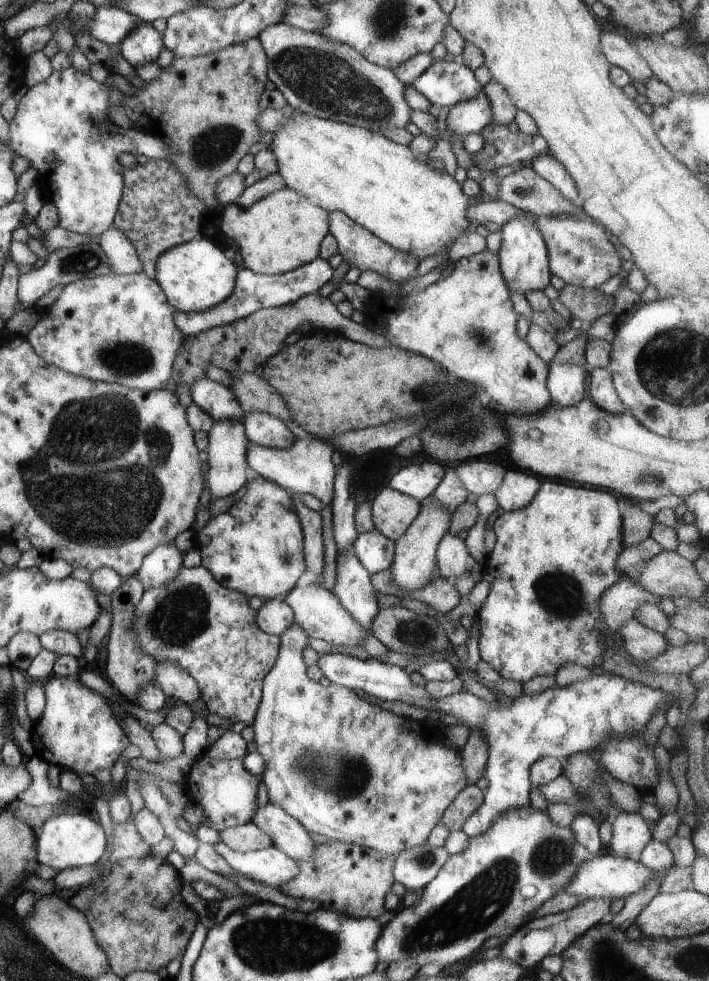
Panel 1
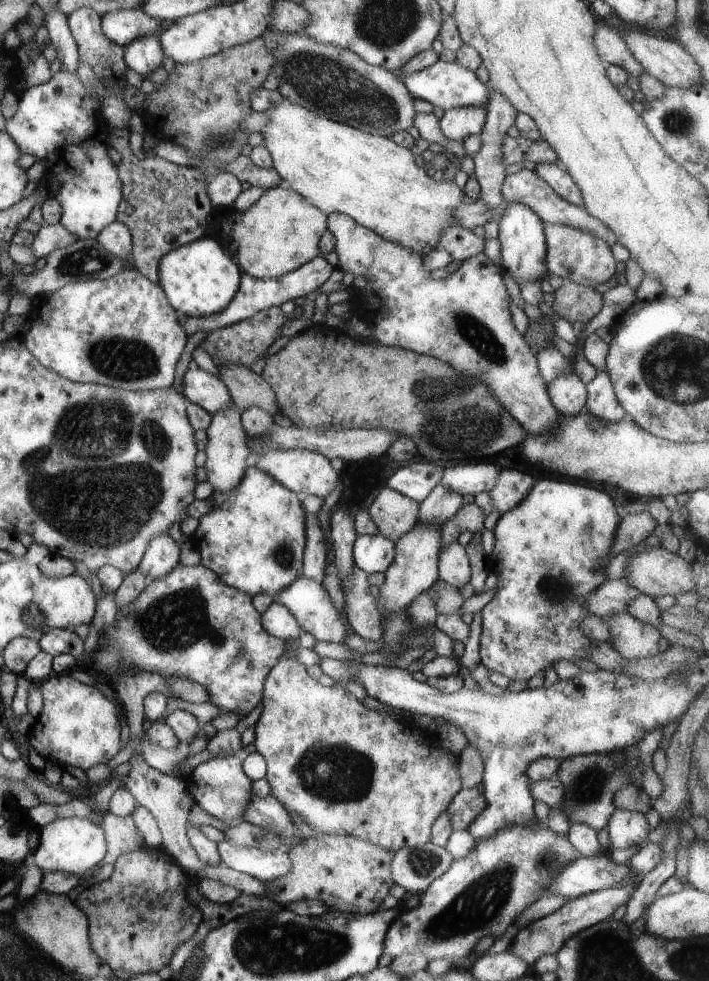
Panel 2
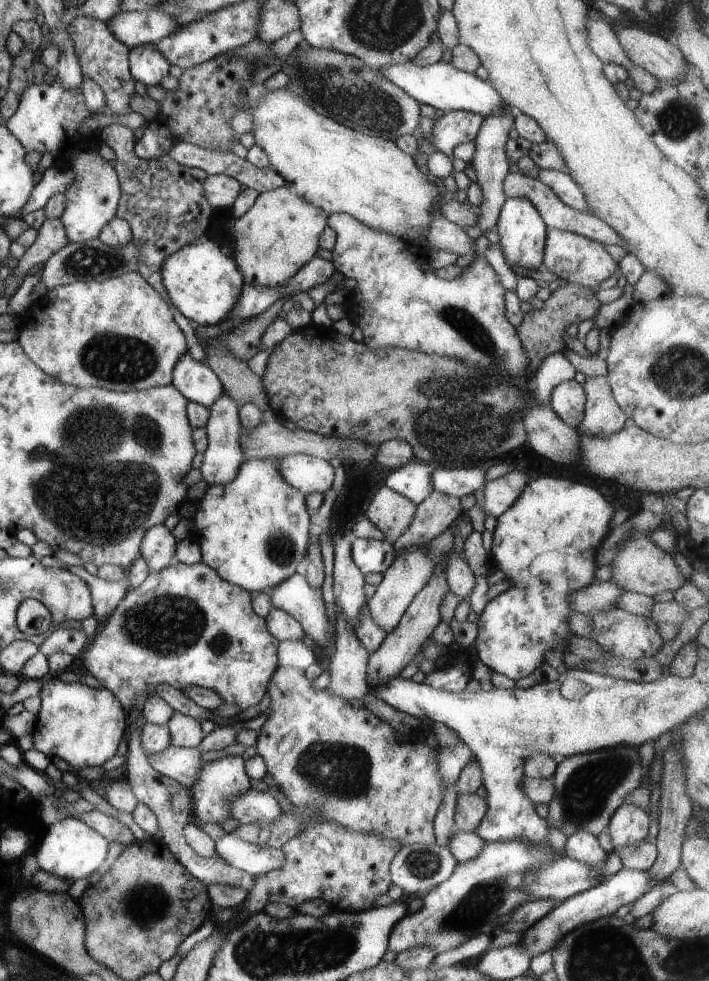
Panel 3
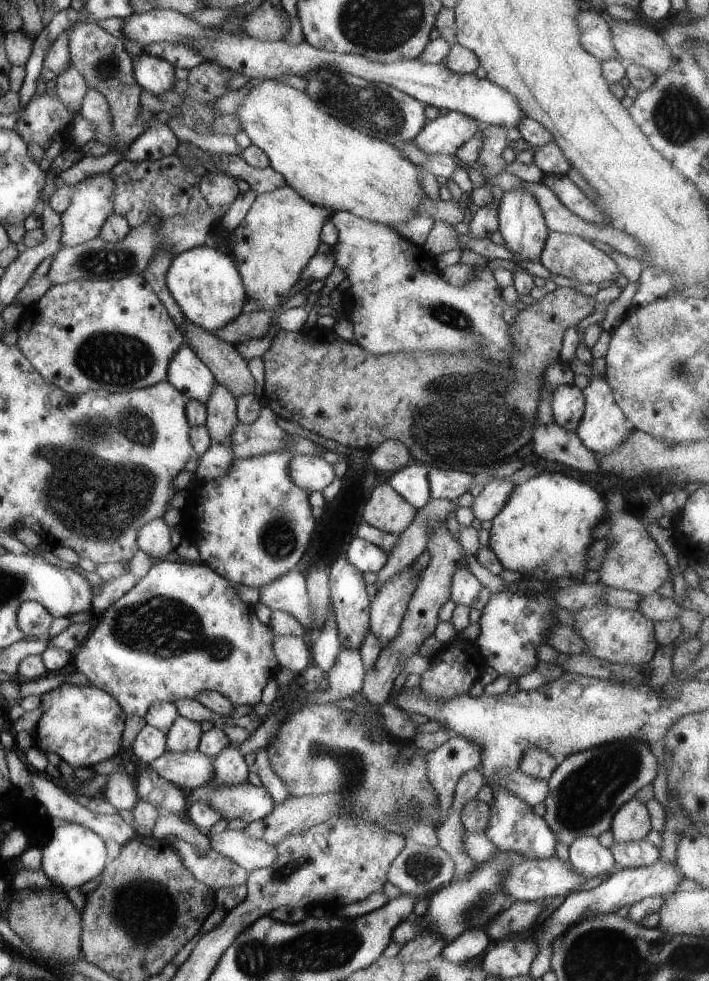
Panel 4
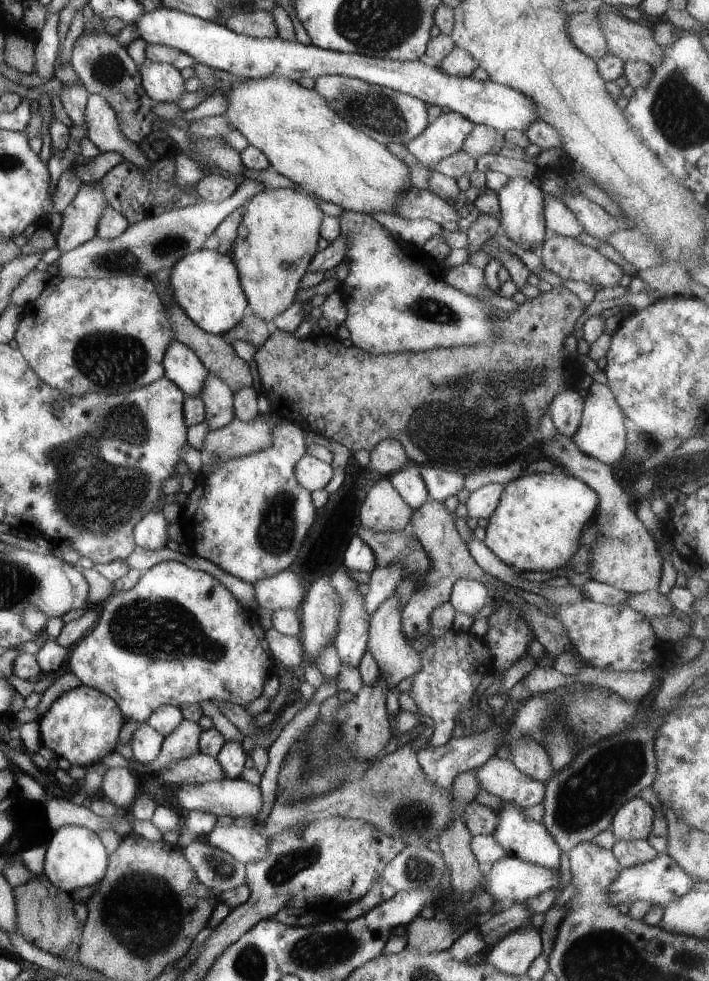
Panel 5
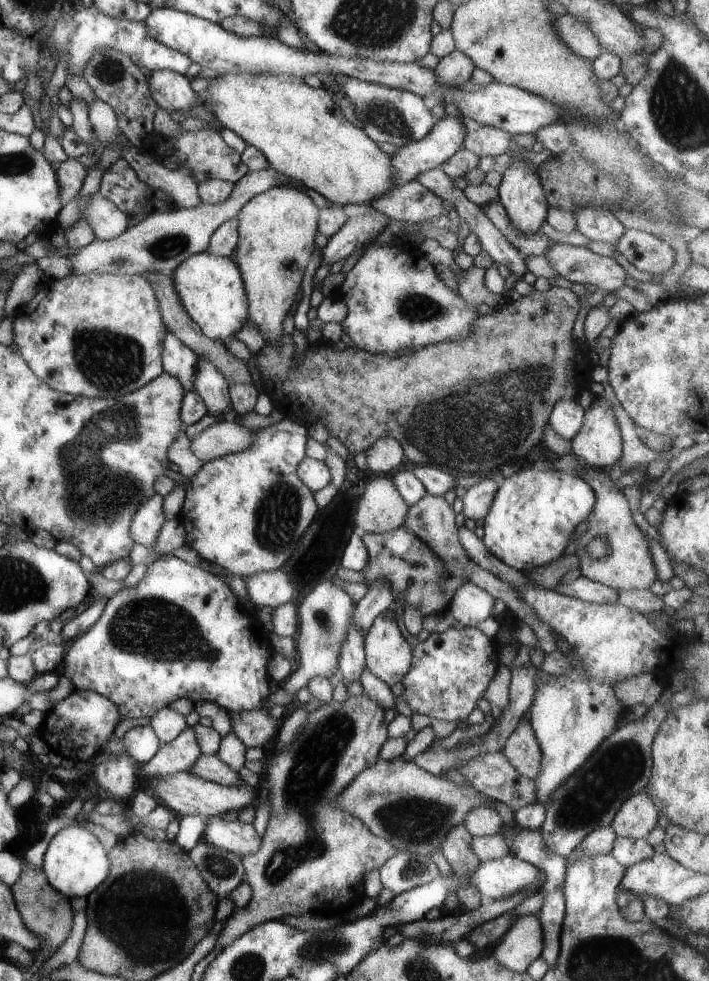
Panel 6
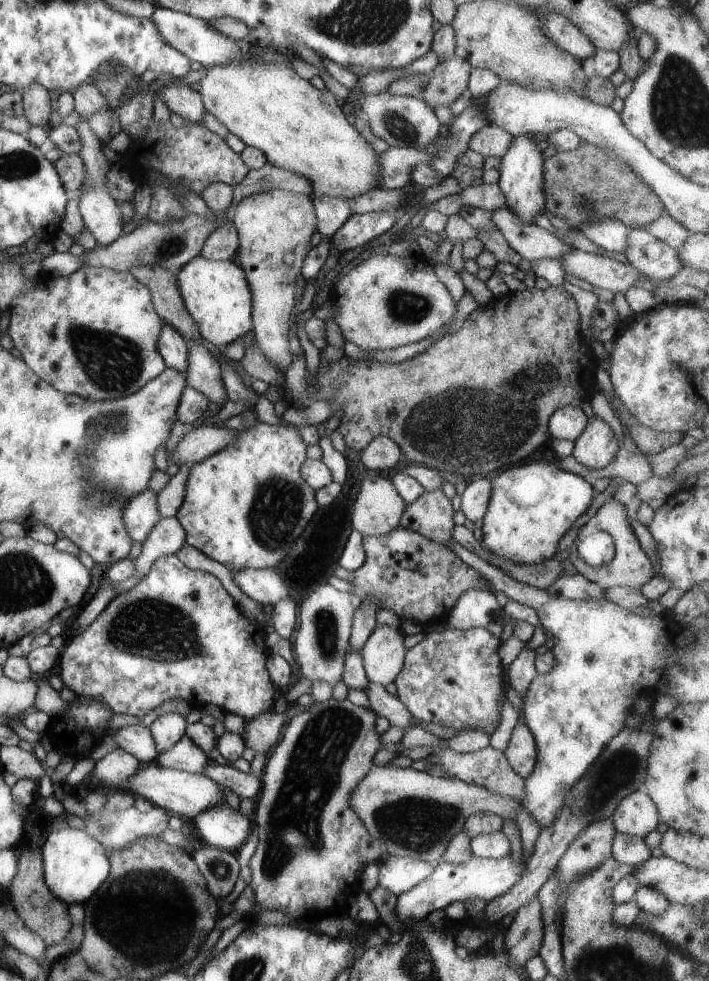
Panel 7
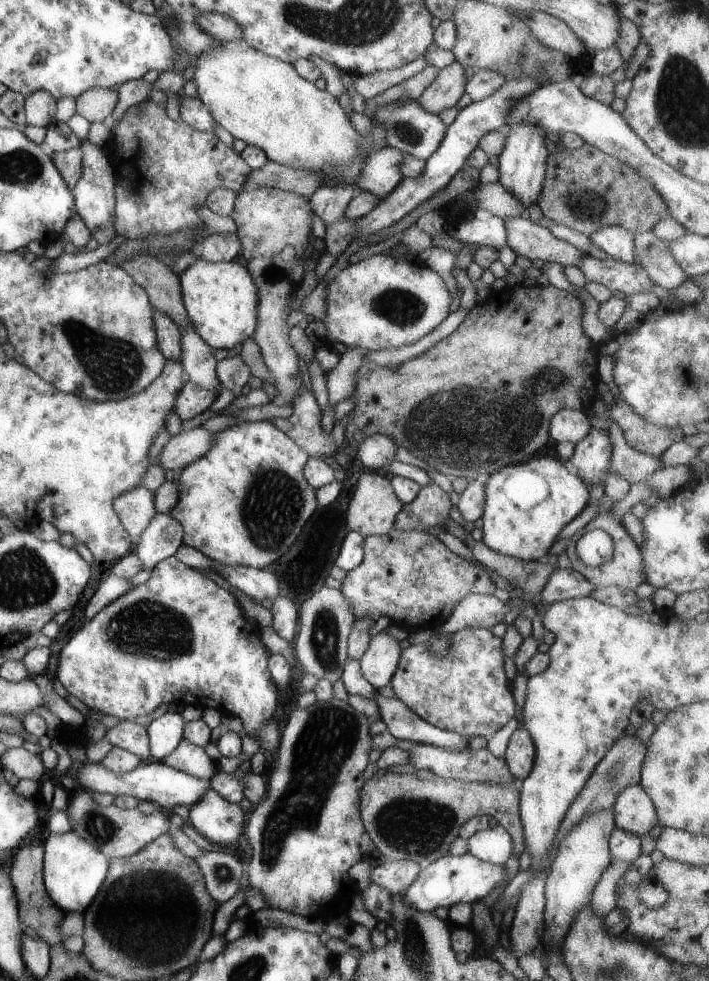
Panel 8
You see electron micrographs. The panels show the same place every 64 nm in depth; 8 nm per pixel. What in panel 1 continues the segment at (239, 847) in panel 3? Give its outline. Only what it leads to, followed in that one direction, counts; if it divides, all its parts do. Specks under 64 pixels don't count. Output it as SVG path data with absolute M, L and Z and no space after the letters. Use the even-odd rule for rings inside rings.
M220 842L214 845L214 850L240 875L272 888L282 888L282 884L300 872L298 862L286 856L275 845L243 853Z

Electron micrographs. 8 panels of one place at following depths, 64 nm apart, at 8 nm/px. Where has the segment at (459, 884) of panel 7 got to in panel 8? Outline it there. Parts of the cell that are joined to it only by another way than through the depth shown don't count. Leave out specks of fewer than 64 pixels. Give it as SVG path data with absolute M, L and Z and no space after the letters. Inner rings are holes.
M469 853L463 856L447 855L421 870L420 875L405 892L405 900L418 911L432 913L439 907L450 909L454 905L482 901L504 880L504 865L480 861Z

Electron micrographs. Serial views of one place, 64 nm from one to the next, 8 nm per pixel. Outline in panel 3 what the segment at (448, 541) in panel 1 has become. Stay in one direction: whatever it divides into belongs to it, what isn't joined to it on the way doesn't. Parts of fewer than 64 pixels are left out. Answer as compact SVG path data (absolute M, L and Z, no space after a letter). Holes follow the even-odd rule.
M450 550L447 556L446 579L450 592L458 597L465 599L471 596L476 584L476 576L472 573L470 566L465 558L461 558L455 550Z

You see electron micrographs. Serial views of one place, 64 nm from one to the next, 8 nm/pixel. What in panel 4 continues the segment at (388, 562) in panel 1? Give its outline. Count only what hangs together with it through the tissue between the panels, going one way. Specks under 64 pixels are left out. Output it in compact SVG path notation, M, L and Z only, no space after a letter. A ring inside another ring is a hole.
M354 537L345 550L347 562L360 573L378 573L386 565L389 555L378 546L366 540Z

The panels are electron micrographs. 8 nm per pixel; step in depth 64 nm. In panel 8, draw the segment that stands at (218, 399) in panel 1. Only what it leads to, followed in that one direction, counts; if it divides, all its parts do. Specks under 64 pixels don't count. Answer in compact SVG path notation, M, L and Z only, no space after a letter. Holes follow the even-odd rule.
M153 308L153 322L157 333L158 349L168 360L180 361L180 328L162 311Z

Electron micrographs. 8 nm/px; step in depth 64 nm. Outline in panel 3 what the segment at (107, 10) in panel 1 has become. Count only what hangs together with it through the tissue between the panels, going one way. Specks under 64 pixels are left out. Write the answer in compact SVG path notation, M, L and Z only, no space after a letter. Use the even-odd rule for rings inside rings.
M156 9L121 11L106 24L119 42L132 49L157 44L163 37L171 36L181 28L172 15Z

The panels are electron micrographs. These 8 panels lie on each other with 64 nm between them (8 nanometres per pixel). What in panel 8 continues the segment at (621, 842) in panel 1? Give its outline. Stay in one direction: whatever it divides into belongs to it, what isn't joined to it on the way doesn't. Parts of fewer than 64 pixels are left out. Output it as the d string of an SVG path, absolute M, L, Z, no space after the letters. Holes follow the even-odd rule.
M640 784L619 792L612 812L615 826L622 831L642 837L659 828L655 807Z

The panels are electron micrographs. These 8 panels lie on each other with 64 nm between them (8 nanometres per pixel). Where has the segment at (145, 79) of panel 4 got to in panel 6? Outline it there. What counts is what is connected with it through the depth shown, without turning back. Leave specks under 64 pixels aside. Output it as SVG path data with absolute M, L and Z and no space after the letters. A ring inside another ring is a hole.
M168 70L151 72L151 76L148 77L148 85L150 88L150 93L155 99L155 102L162 109L166 110L168 113L184 112L190 110L197 106L198 96L191 88L191 77L187 75L180 75L174 72L169 72Z

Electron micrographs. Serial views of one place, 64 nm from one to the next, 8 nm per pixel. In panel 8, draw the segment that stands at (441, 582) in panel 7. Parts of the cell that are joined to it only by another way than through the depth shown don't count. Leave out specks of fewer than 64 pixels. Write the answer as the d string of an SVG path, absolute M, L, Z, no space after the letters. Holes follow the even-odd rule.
M393 529L386 535L366 537L363 541L363 552L363 562L360 566L347 573L346 578L344 578L344 581L342 582L342 586L340 586L339 592L345 597L346 601L349 601L355 620L370 618L375 622L382 616L388 616L390 621L392 621L393 629L400 635L409 636L413 633L418 633L419 631L425 631L427 629L438 631L438 629L451 618L456 606L458 606L458 604L463 599L466 599L470 594L494 595L494 592L497 589L491 578L491 572L482 564L479 564L477 561L457 556L453 551L450 551L435 535L426 533L425 531L402 531L401 529Z

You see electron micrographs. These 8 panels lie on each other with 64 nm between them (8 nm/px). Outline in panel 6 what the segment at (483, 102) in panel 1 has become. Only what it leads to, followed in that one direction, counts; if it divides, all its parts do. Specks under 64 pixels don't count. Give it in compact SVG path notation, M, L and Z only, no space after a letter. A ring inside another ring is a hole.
M461 116L444 118L437 122L435 130L421 140L416 140L396 150L396 154L392 154L392 164L394 164L394 184L400 186L408 181L413 181L420 173L426 170L432 170L440 167L440 164L447 162L460 148L463 148L465 140L466 120L462 120Z

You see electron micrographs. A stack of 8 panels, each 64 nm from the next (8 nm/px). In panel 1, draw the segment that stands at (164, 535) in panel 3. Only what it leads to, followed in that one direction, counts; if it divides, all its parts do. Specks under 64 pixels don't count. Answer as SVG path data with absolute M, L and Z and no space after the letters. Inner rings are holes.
M174 543L160 544L143 559L143 564L135 576L146 590L167 584L180 568L183 568L183 553Z

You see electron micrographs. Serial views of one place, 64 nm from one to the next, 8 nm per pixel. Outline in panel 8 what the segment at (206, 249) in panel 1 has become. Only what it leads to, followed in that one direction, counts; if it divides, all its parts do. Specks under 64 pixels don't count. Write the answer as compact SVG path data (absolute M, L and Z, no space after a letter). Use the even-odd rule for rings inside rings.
M199 259L180 277L183 306L198 335L212 349L239 348L256 333L259 289L250 272L238 262L210 263Z

